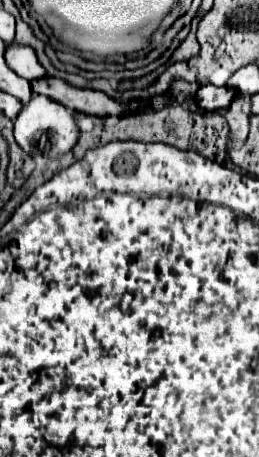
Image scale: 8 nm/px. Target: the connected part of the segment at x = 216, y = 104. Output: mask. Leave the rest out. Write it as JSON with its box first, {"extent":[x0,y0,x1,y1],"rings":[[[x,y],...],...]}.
{"extent":[196,84,238,112],"rings":[[[206,84],[198,90],[196,94],[196,102],[202,110],[206,112],[216,112],[216,110],[226,110],[232,100],[238,96],[238,92],[234,88],[218,88],[218,86],[212,86],[212,84]]]}

